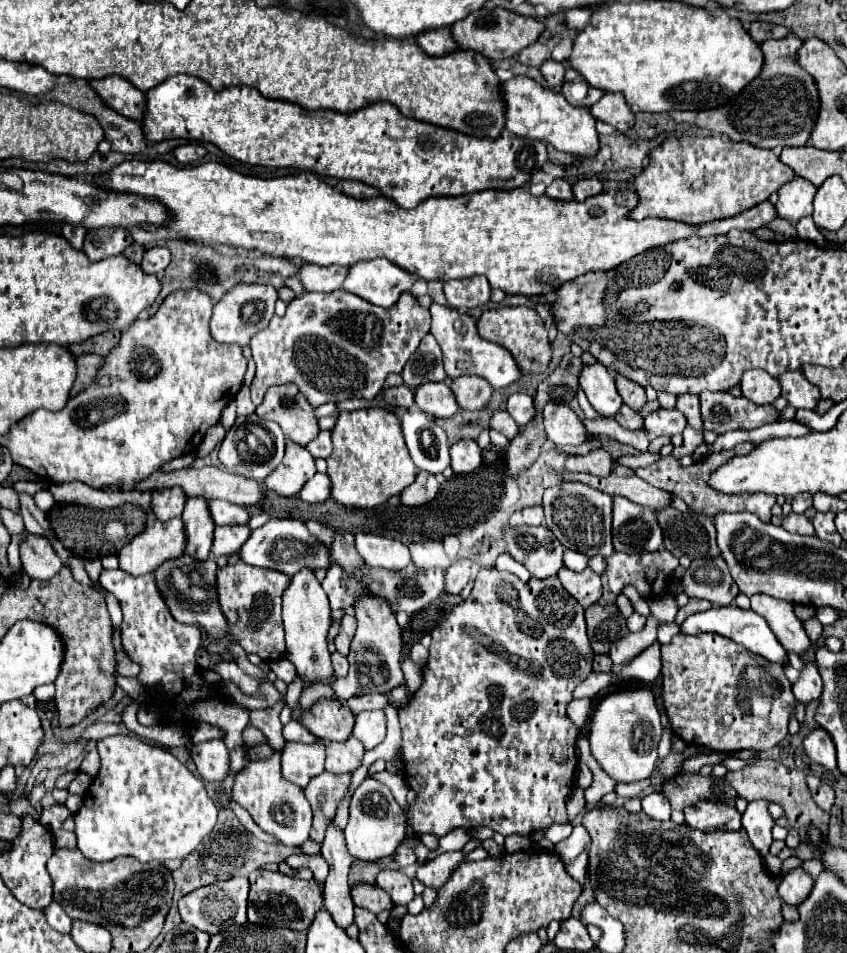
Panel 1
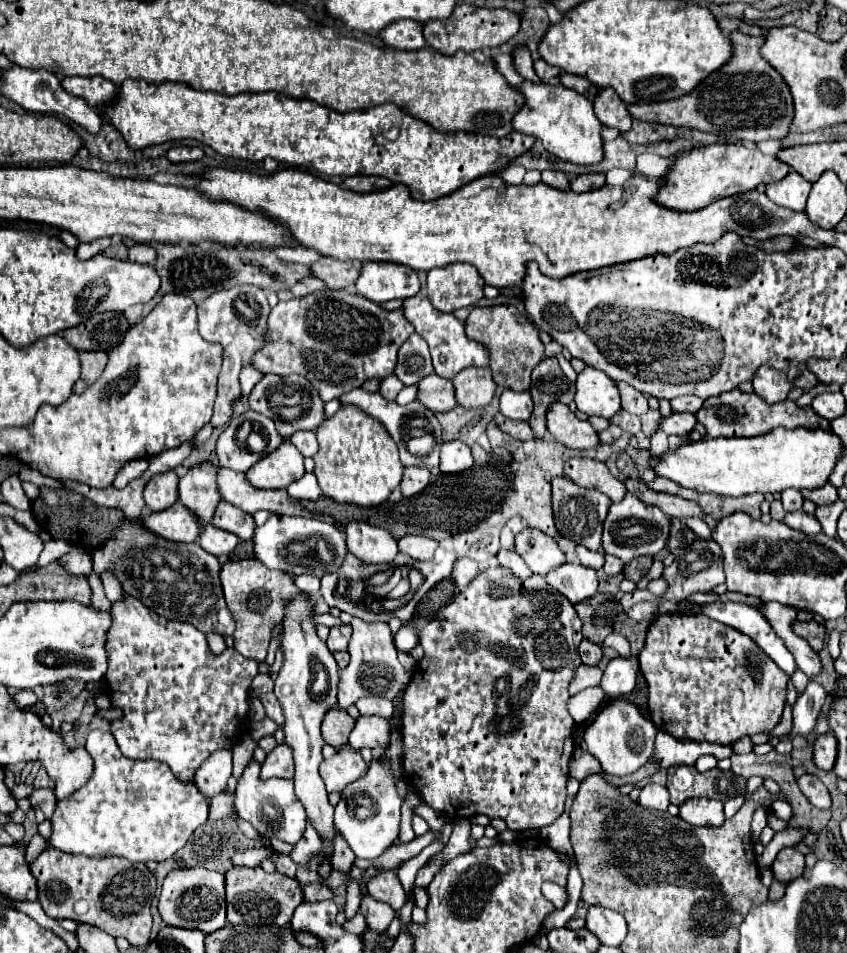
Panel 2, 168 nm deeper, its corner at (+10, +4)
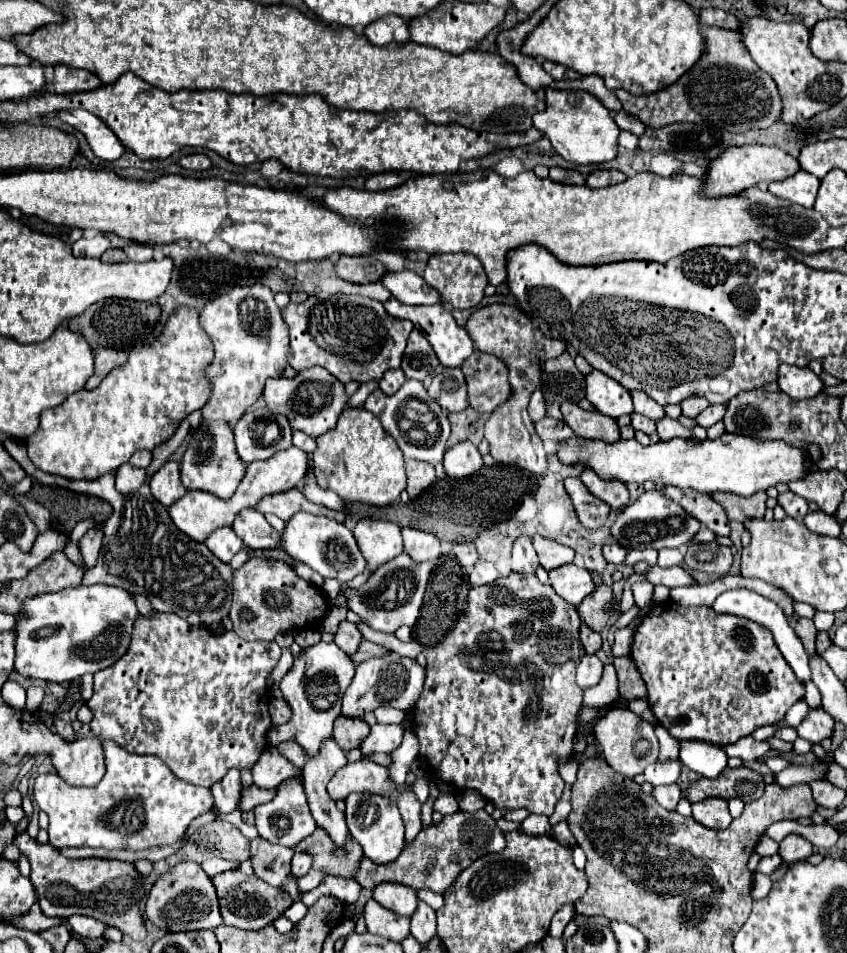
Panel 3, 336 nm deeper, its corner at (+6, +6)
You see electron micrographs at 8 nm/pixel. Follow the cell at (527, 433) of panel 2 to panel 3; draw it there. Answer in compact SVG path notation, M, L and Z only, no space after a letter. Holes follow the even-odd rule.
M543 417L541 421L535 423L535 431L537 435L547 441L567 441L567 439L573 439L573 431L563 423L563 421L555 421L555 419L549 419L549 417Z

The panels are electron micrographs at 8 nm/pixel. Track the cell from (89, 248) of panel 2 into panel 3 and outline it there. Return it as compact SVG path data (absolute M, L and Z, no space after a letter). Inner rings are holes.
M87 235L73 243L75 257L101 257L109 249L107 235Z

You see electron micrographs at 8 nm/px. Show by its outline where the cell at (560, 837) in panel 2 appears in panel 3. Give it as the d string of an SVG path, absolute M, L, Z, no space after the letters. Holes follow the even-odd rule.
M559 801L555 811L553 811L553 815L549 817L549 823L557 825L559 821L565 821L569 817L569 813L571 813L571 803L569 801Z

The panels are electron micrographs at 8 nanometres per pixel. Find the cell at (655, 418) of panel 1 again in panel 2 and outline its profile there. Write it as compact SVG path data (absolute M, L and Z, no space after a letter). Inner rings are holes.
M671 413L669 417L661 419L661 431L667 435L683 435L693 431L697 425L695 413Z

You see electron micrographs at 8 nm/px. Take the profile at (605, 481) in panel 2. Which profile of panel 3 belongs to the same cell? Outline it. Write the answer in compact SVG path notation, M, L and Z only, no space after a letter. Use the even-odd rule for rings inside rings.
M591 467L583 469L583 473L581 473L579 479L585 483L585 487L587 487L595 497L603 499L603 501L609 503L613 509L621 509L621 507L625 507L625 505L629 503L629 491L627 491L627 487L625 487L623 483L619 483L619 481L615 481L615 479L611 479L611 481L601 479Z

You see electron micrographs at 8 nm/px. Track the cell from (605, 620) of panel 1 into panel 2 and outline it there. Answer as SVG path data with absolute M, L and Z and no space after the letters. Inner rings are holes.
M597 593L587 601L579 601L575 605L579 619L583 621L583 637L593 643L603 643L603 639L611 633L627 637L633 655L639 653L645 639L645 629L649 623L631 621L623 611L619 599L609 593Z

